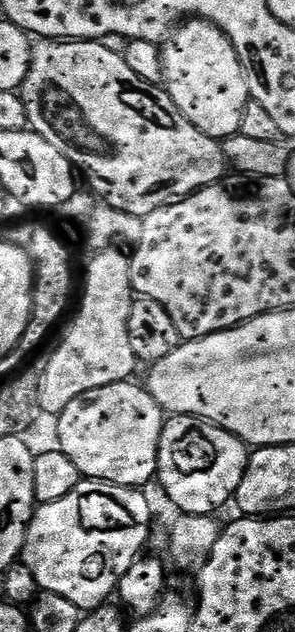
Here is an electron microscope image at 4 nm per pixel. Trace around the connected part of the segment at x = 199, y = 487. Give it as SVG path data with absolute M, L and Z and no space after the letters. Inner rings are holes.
M174 415L166 418L161 431L155 479L181 515L213 515L236 496L250 454L250 448L230 431L194 415Z

